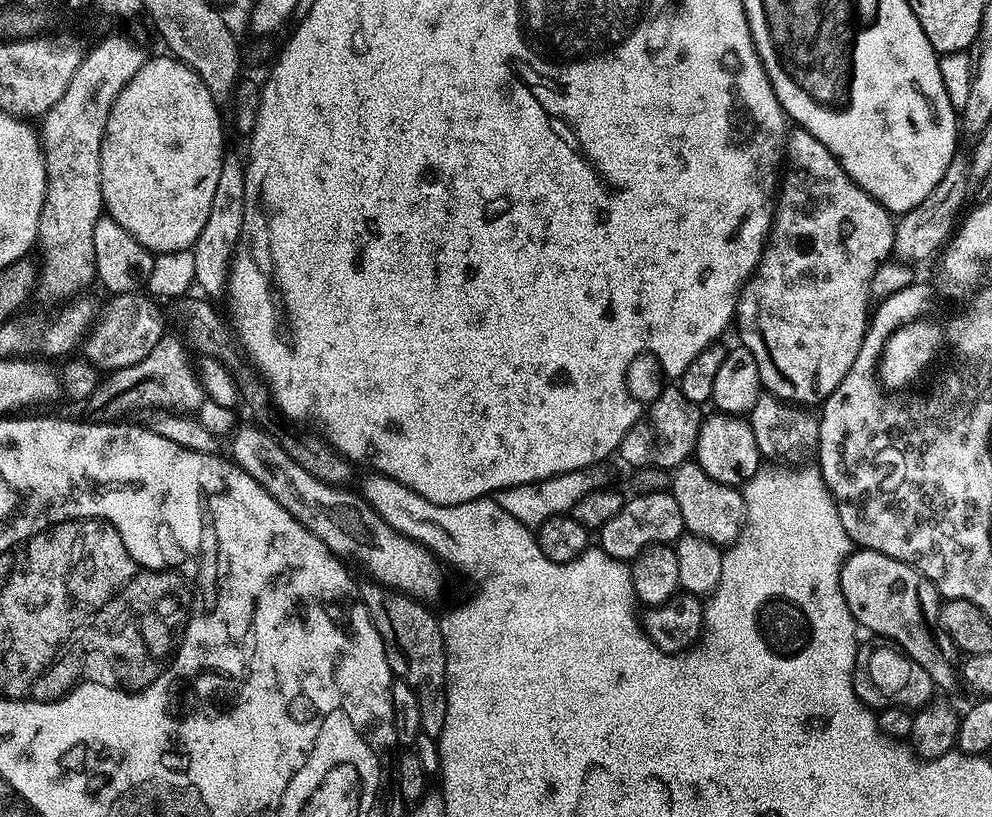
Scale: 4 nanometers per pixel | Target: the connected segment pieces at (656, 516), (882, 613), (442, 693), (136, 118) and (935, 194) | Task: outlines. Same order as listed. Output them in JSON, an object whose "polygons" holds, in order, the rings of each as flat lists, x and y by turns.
{"polygons":[[[671,491,662,494,636,494,631,498,633,500,625,499,618,514,598,529,598,547,611,560,632,562,656,545,675,545,685,535,682,510,678,510,678,502,672,497]],[[860,548,841,566,840,585,846,606,850,606,850,614,861,629,869,628,880,635,877,637,891,641,926,670,937,689,952,688,956,680,958,684,957,673,955,676,952,670,952,659,958,656,958,649,940,628,942,597,917,568,869,548]],[[365,578,366,580,360,580,358,584,358,600,359,603,362,605,363,611,364,608,366,611,368,611,368,616,370,619,372,619,372,624,374,627,377,628,378,631,380,631,380,636,382,639,385,640,386,643,392,644,391,651,394,653,396,651,396,656,398,659,401,660,402,663,404,663,404,672,402,672,402,679,408,683,410,686,410,690,414,690,414,700,418,702,418,706,420,706,420,724,422,731,421,733,426,734,432,738,439,739,439,736,442,732,442,726,445,725,446,720,446,650,444,649,444,629,442,627,441,621,439,619,436,620,434,617,432,617,432,612,425,606,421,601,417,600,414,596,408,596,404,592,398,592,395,588,388,588,385,584,377,583,376,580,372,578]],[[163,55,145,59,142,70,126,82,110,110,110,118,106,118,100,147,104,212,153,254,186,252,195,244,202,226,206,226,218,174,222,174,226,159,221,109,206,90,206,82,175,56]],[[958,150,954,154,954,158,950,158,950,166,946,166,946,174,942,174,942,182,938,182,938,186,934,186,934,190,930,190,930,194,926,194,926,198,922,198,922,202,918,202,918,206,914,206,914,210,903,213,895,221,895,253,908,262,928,260,935,252,937,255,948,243,958,223,958,217,965,211,966,205,969,203,968,187,971,184,974,184,974,177,969,153]]]}

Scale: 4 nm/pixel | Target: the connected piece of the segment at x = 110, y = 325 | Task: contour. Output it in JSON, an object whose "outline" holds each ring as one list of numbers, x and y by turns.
{"outline":[[143,291,122,292,111,297,108,310,96,322,83,345,83,355,102,370,133,366,142,362,166,334,161,305]]}

